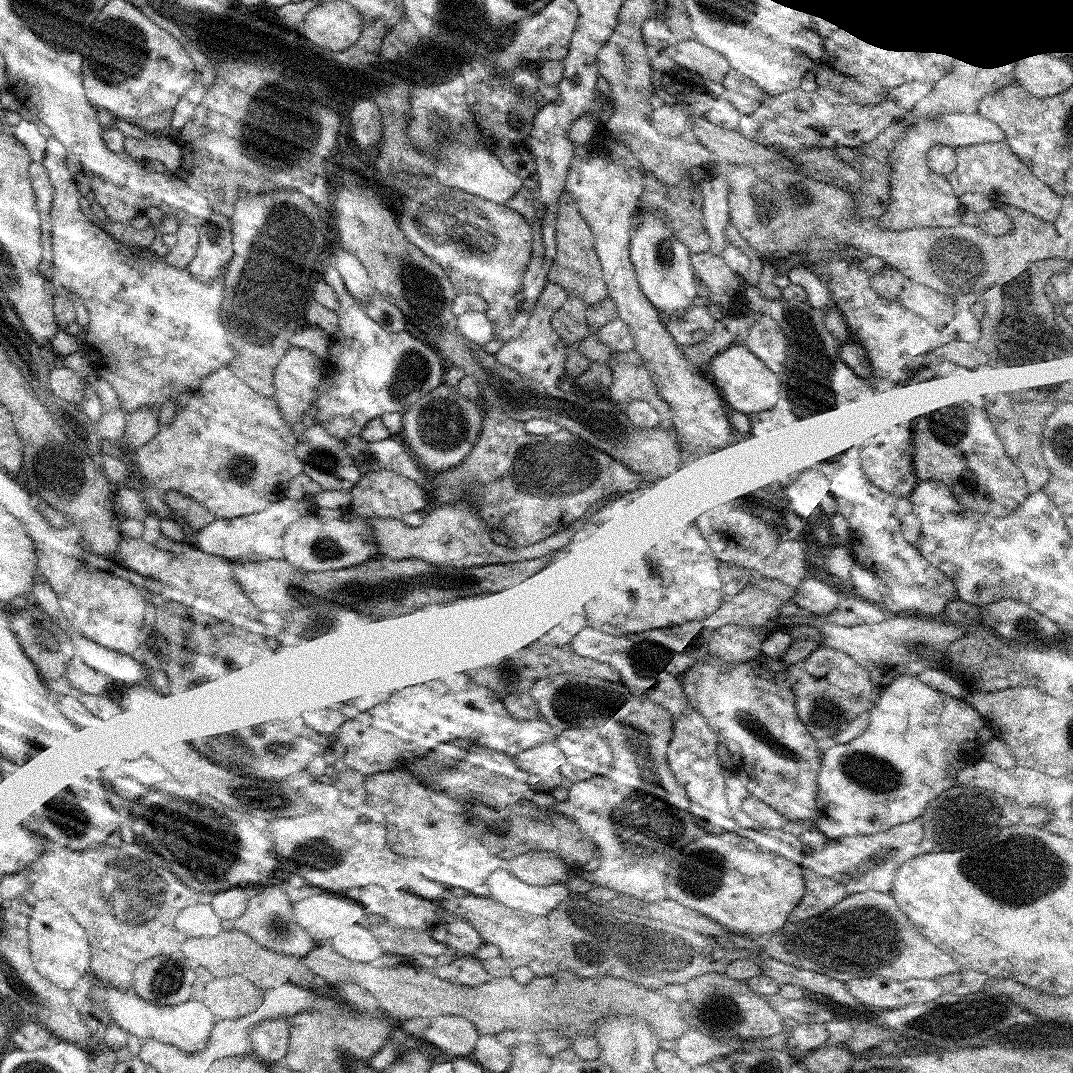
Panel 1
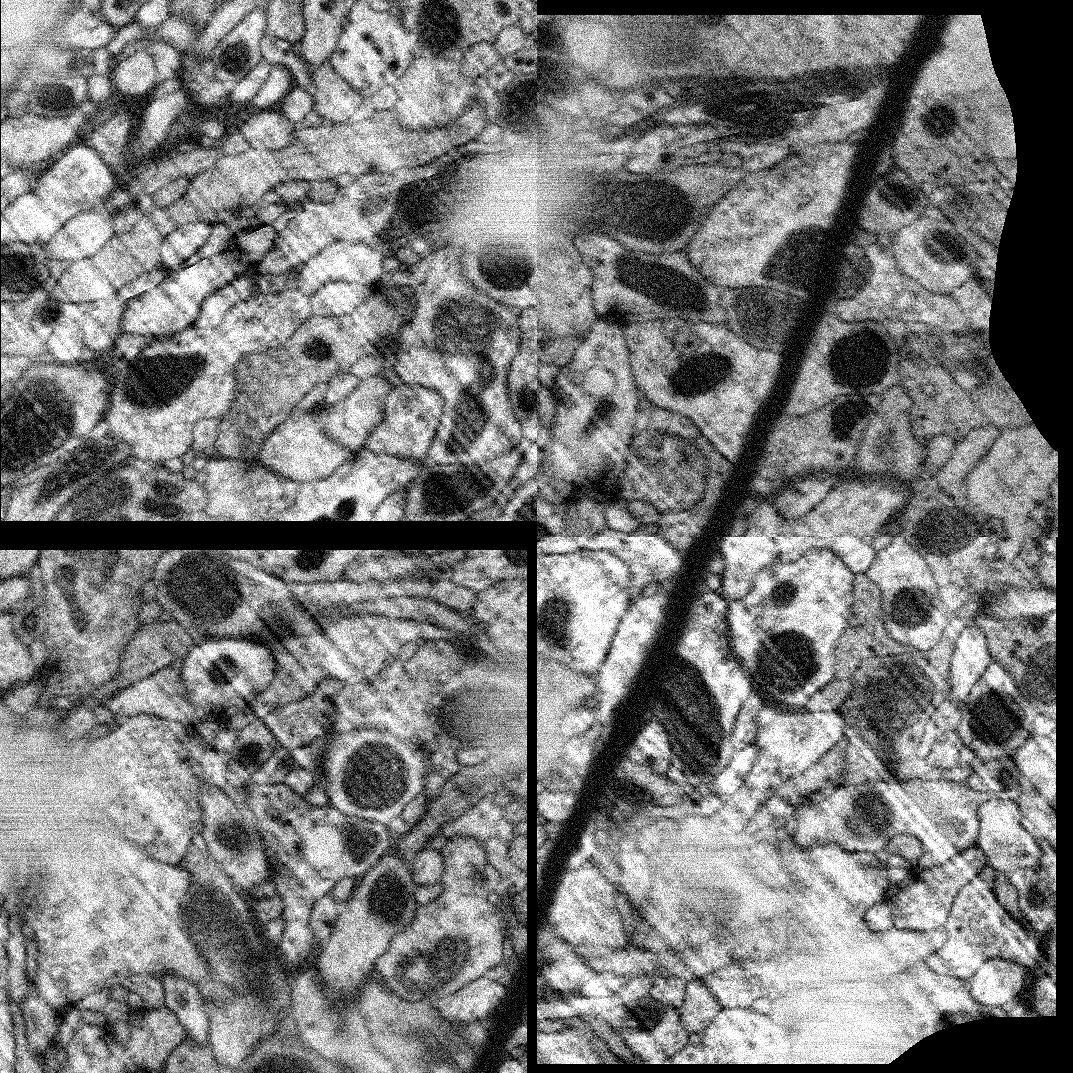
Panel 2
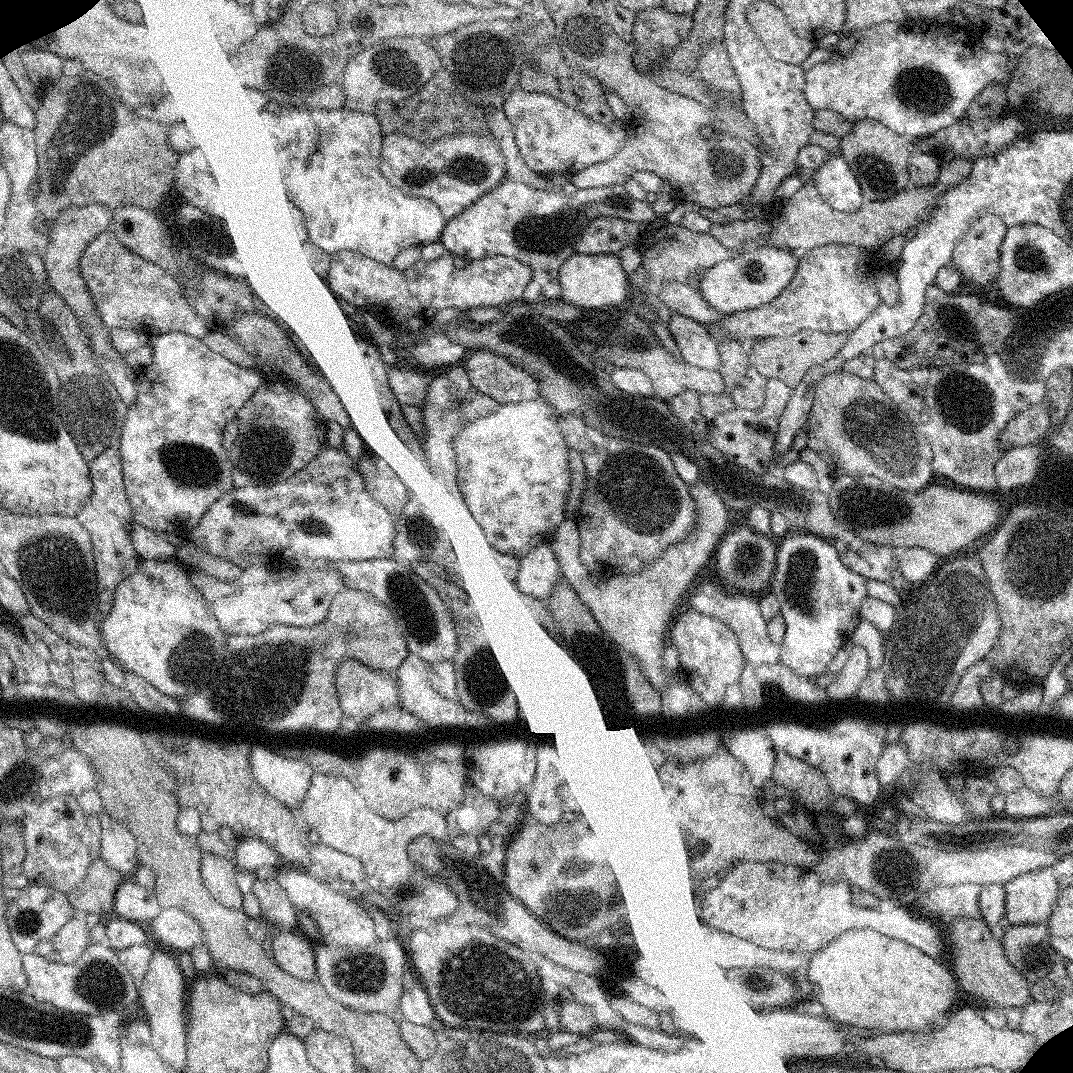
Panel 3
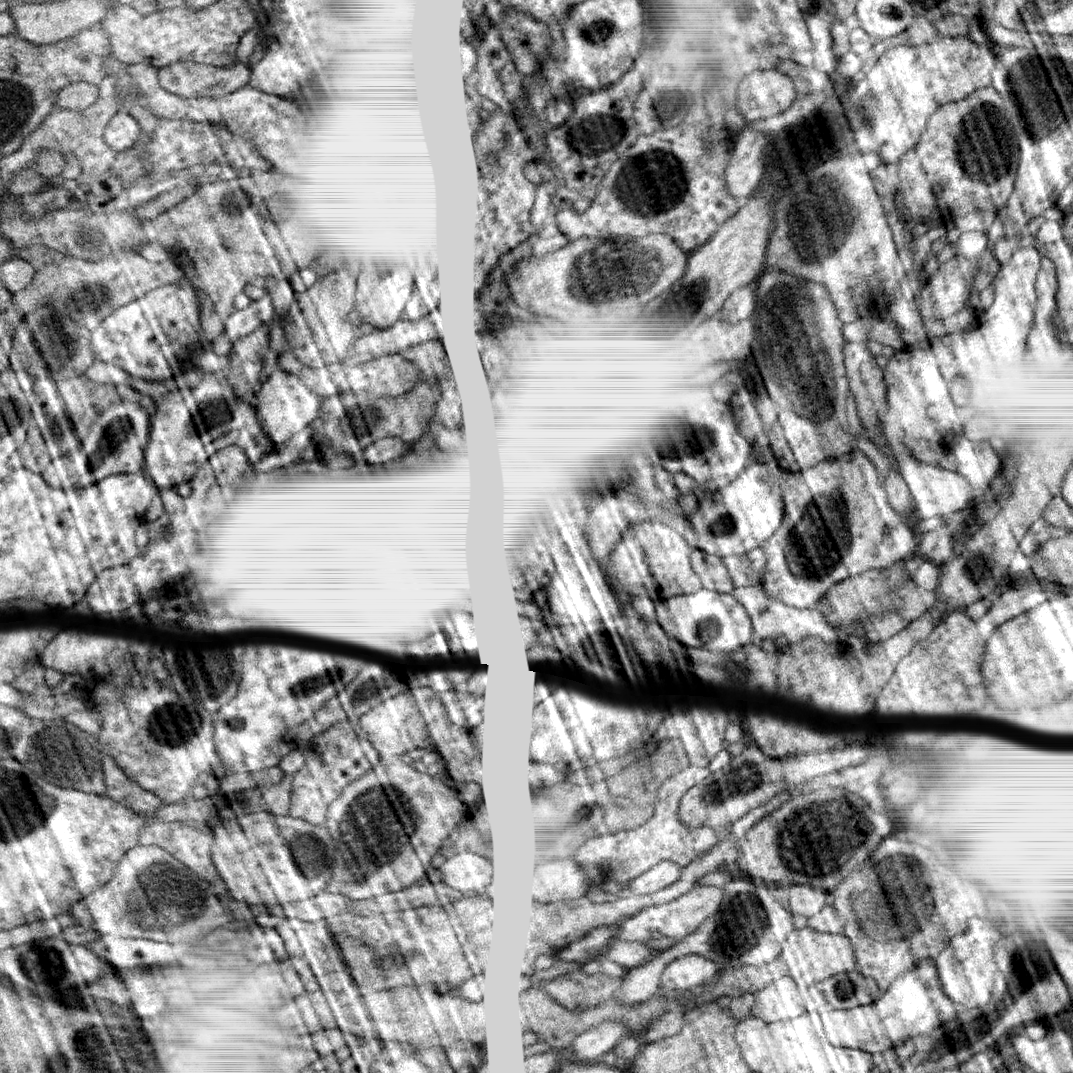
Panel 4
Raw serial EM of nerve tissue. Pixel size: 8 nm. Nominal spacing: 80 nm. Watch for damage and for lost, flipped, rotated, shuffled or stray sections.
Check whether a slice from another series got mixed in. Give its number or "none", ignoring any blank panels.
none

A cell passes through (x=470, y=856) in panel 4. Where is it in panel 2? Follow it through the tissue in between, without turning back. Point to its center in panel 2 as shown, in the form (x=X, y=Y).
(x=336, y=297)

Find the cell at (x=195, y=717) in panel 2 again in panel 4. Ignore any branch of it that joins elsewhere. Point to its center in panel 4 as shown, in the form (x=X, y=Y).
(x=772, y=626)

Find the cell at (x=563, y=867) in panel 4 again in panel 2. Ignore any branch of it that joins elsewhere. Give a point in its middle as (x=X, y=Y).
(x=345, y=259)

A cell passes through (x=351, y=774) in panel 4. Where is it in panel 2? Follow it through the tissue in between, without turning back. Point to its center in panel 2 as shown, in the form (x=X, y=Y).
(x=536, y=404)

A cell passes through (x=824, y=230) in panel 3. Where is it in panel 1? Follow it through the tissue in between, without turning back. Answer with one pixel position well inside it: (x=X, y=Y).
(x=623, y=62)

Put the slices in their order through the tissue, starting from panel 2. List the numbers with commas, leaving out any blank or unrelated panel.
2, 1, 3, 4

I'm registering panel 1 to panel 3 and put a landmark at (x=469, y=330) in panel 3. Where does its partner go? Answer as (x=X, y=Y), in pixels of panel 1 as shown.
(x=818, y=517)

